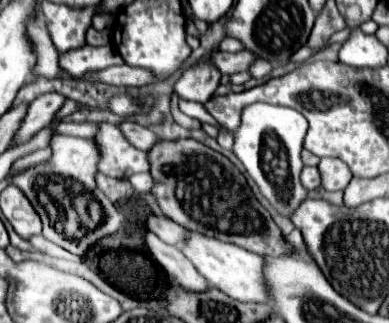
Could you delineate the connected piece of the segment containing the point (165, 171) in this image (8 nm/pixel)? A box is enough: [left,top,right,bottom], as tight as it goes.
[146,139,290,257]

